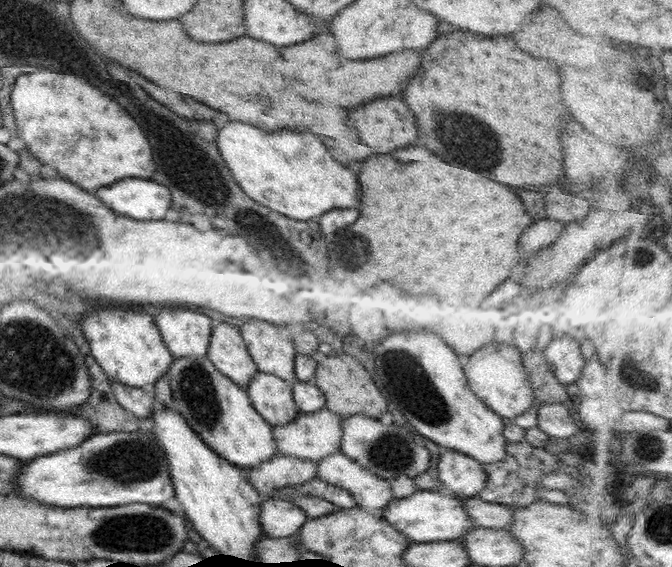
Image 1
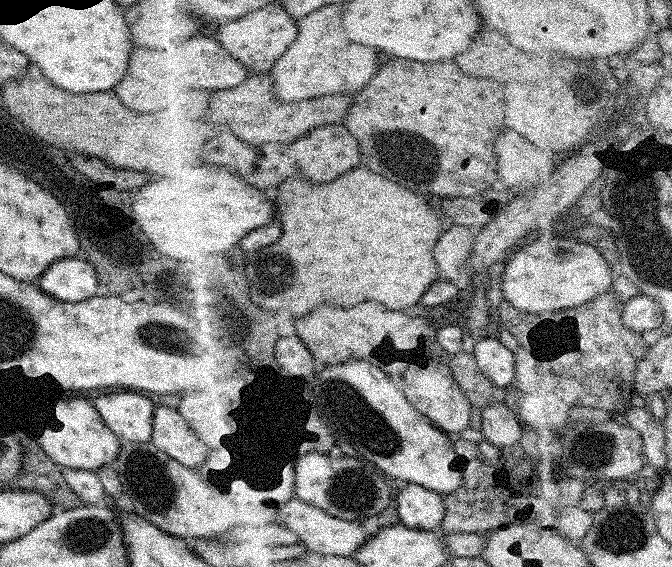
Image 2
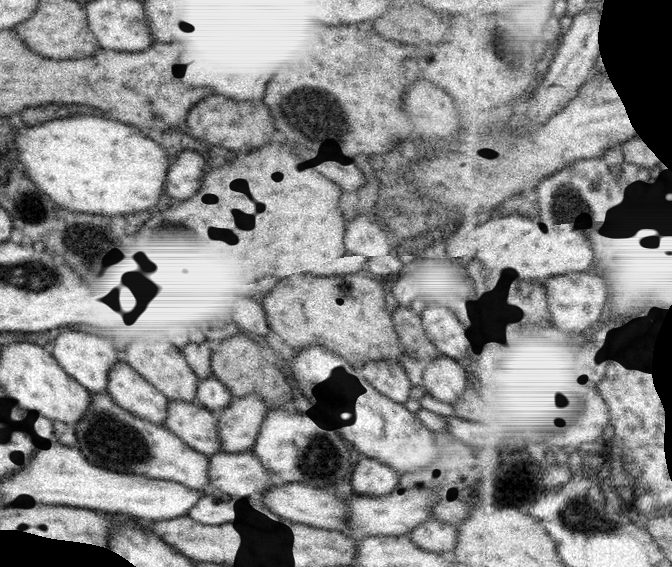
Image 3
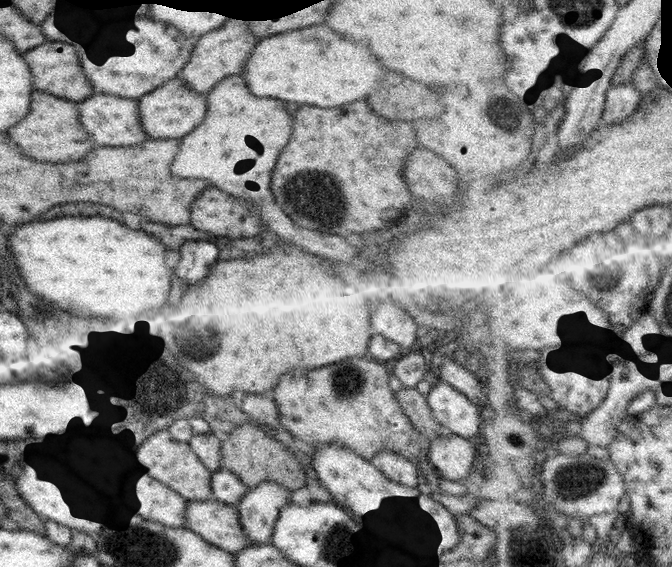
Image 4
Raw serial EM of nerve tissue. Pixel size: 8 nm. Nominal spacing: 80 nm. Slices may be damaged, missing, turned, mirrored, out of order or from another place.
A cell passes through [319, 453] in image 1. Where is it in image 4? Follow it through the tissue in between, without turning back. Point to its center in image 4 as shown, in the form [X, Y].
[258, 508]

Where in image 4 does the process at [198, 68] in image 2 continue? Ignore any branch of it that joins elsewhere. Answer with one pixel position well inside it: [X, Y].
[111, 121]

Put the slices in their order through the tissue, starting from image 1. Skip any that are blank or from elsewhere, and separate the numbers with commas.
1, 2, 3, 4

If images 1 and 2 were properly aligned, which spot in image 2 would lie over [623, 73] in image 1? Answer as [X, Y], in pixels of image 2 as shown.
[571, 88]

